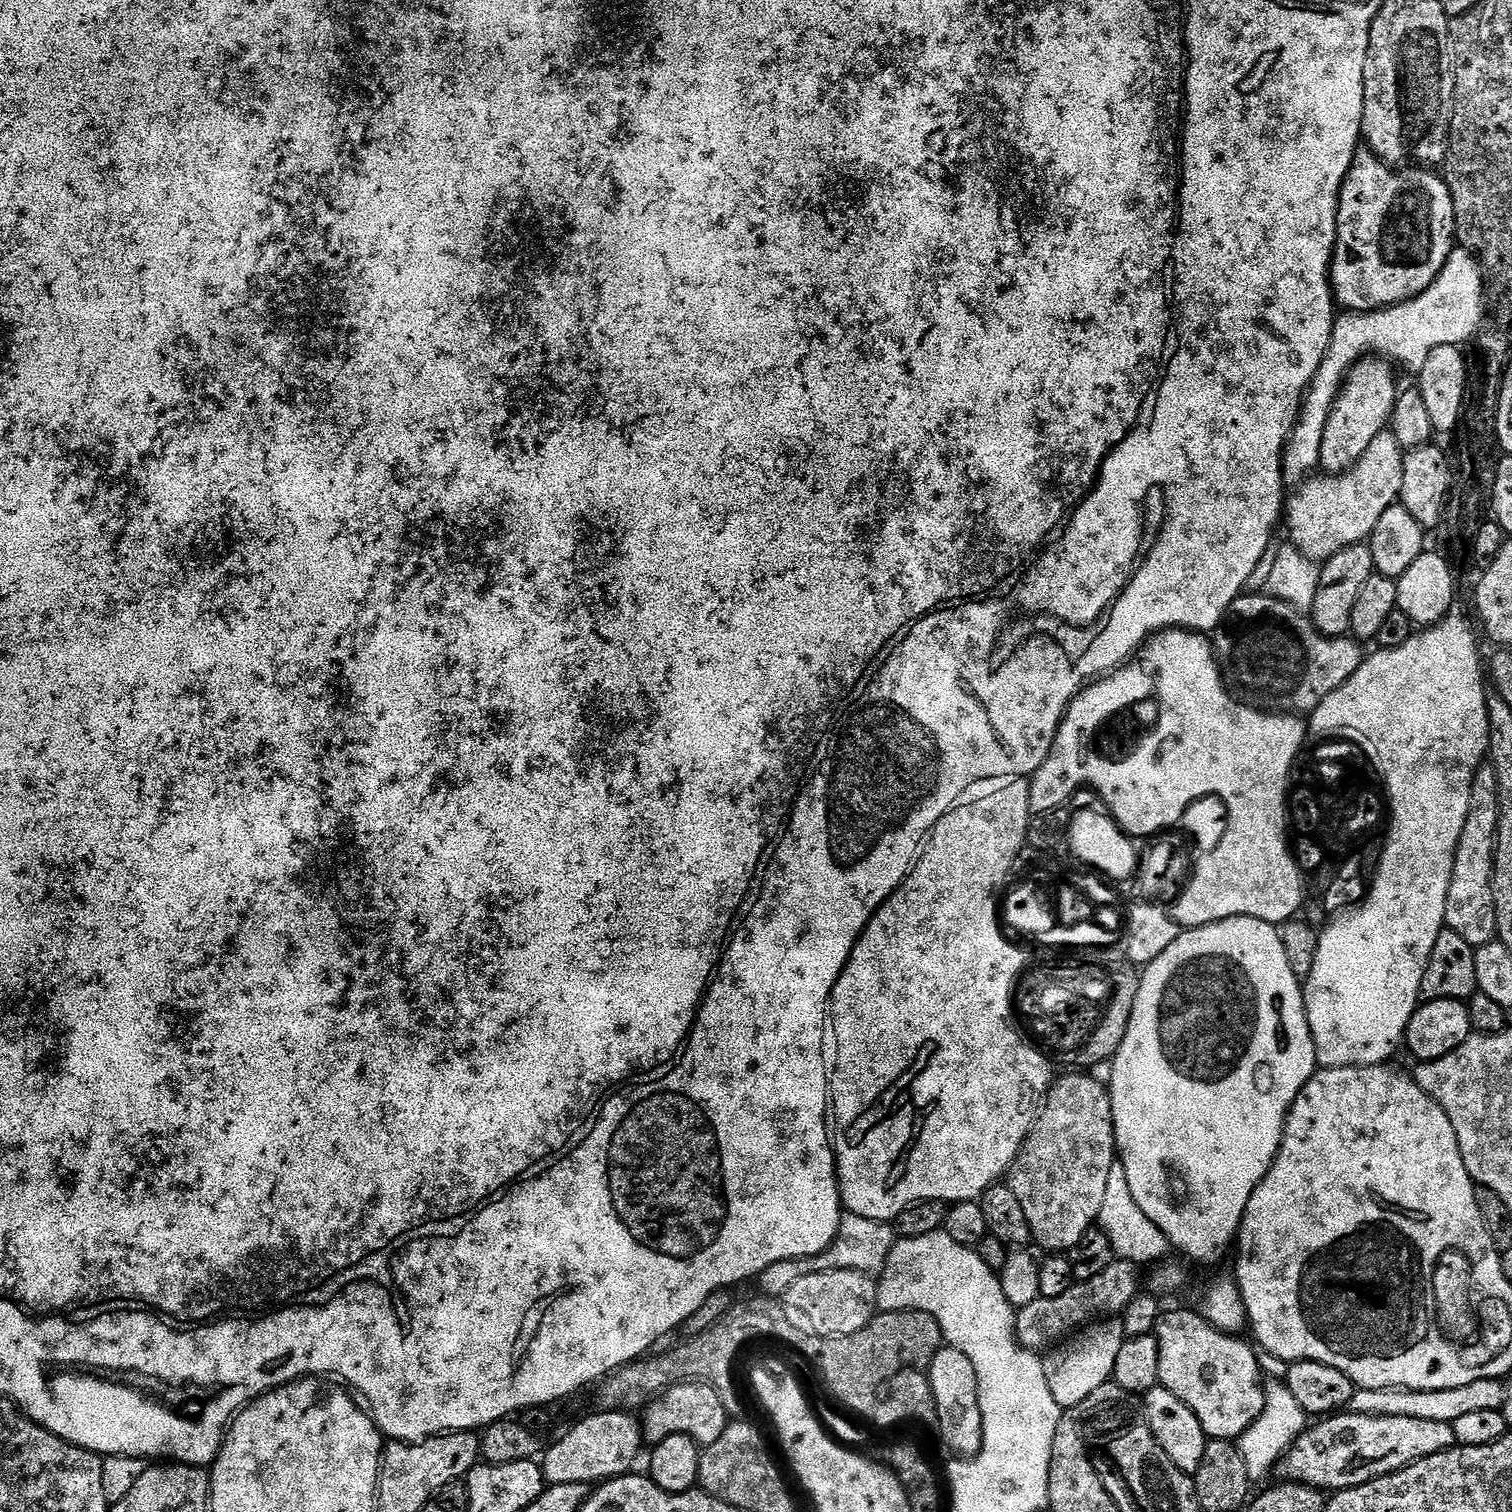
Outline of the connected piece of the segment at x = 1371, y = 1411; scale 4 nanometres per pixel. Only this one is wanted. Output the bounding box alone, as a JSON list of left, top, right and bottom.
[1350,1380,1505,1424]

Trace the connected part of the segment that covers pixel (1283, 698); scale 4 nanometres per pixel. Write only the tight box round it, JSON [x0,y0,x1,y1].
[1210,594,1365,714]

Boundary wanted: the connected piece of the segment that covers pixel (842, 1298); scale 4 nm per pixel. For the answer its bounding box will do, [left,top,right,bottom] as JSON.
[782,1270,877,1338]

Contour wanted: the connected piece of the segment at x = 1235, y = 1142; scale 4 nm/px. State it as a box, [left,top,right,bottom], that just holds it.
[1110,916,1318,1264]

